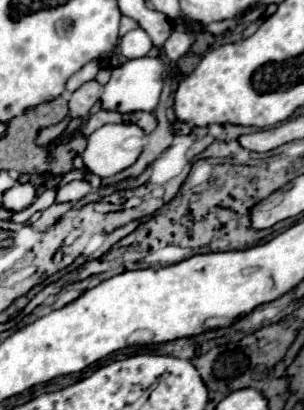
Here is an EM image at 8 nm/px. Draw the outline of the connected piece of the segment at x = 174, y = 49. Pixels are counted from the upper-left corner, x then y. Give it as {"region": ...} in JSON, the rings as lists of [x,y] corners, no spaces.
{"region":[[[176,30],[176,32],[166,40],[166,44],[164,44],[166,56],[168,56],[170,60],[178,60],[178,58],[182,58],[184,54],[190,52],[192,44],[194,44],[194,34]]]}

